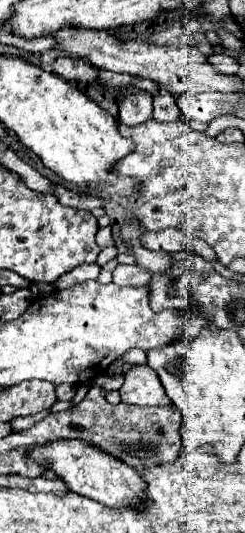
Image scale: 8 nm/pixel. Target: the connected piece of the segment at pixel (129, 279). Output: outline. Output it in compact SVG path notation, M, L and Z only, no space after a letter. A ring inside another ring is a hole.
M117 265L113 269L113 283L115 285L137 287L137 285L147 285L149 279L151 279L149 271L145 271L139 265Z

